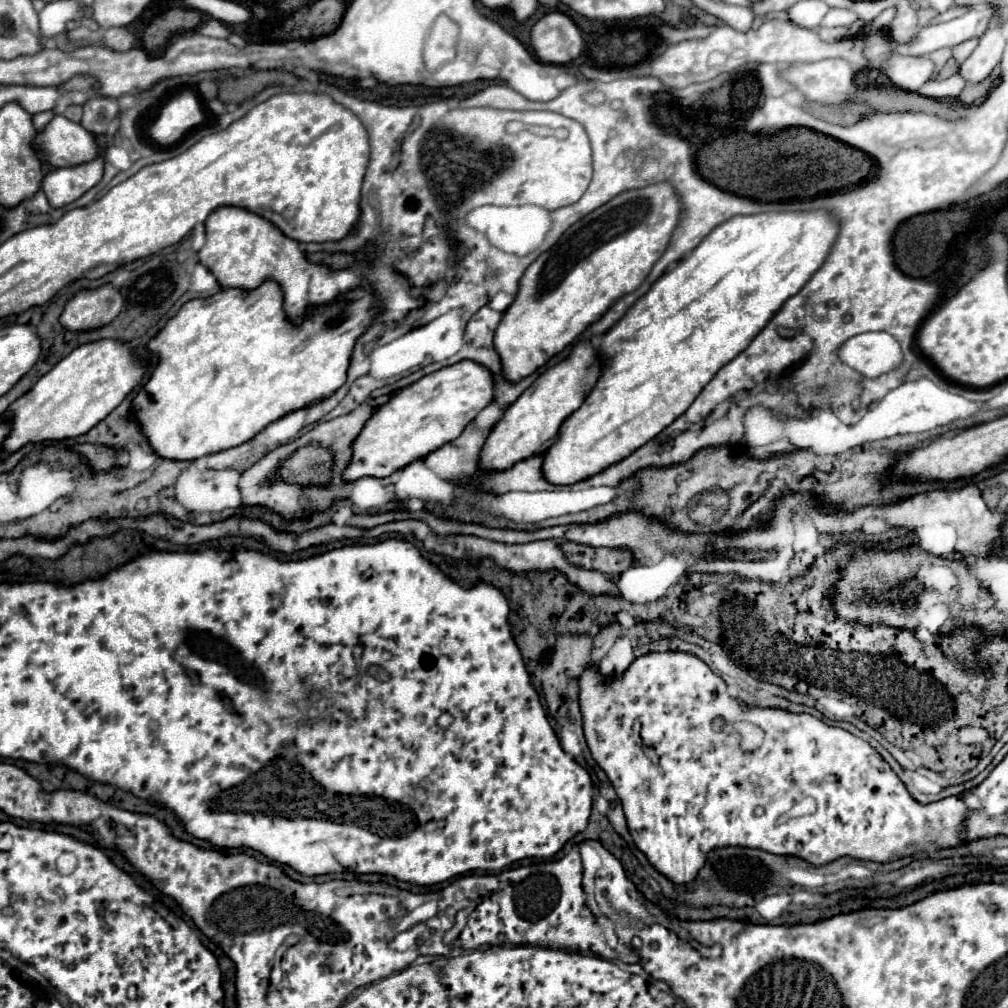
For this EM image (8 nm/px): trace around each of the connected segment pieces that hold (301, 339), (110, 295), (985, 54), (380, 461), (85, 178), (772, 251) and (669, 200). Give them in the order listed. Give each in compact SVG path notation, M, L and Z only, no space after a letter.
M263 282L259 288L245 292L245 290L237 290L237 288L225 288L215 296L209 298L197 298L197 300L189 300L181 306L181 310L169 318L169 322L157 332L157 336L153 336L147 344L147 350L157 356L157 362L153 366L151 378L149 382L137 392L137 396L131 402L131 410L129 410L129 420L135 420L139 424L139 430L143 432L143 436L147 438L149 446L153 448L153 452L161 458L167 460L195 460L207 454L215 454L233 446L239 446L247 440L251 440L255 434L259 434L263 428L267 428L271 422L283 418L285 414L291 414L295 410L301 410L305 406L311 406L319 400L329 398L343 382L345 382L345 374L347 374L347 366L349 366L349 356L351 350L355 346L355 340L367 330L373 314L377 308L377 300L369 290L357 288L353 292L349 292L347 296L335 300L329 306L323 308L315 308L315 312L301 324L301 326L293 326L285 314L283 314L283 294L279 290L279 286L275 282Z
M105 284L91 292L79 292L67 302L59 320L65 330L87 332L111 324L119 316L121 308L121 294L111 284Z
M993 22L989 32L979 40L975 52L961 66L963 80L971 84L981 84L987 76L991 76L995 66L999 66L1003 50L1005 50L1005 38L1001 34L999 24Z
M461 360L453 366L427 374L425 378L393 394L387 404L381 404L365 422L351 446L353 456L343 470L343 480L353 482L365 476L387 478L415 460L425 458L443 444L455 440L491 400L493 378L481 364Z
M104 159L73 166L73 168L55 168L45 174L41 190L45 192L53 208L63 208L65 204L75 202L87 190L91 190L103 178Z
M767 212L733 216L719 224L677 268L665 272L603 336L597 348L601 376L581 408L561 424L551 446L543 452L545 480L555 486L587 480L621 462L665 430L693 404L715 372L751 344L781 304L803 288L823 264L837 232L839 224L825 212Z
M663 182L653 184L639 190L629 190L609 200L605 206L593 210L579 222L575 222L559 242L543 252L523 274L519 282L519 290L515 294L513 304L503 312L501 324L495 330L493 348L501 358L501 376L507 382L517 384L525 376L533 374L537 368L547 364L553 356L571 346L593 322L597 322L609 306L639 288L639 284L647 278L653 264L665 252L671 232L675 230L679 216L679 200L675 190Z

